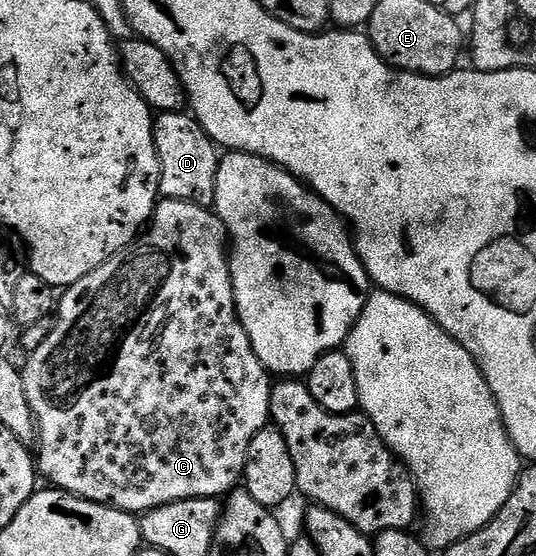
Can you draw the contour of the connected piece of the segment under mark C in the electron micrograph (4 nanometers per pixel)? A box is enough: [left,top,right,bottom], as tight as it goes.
[22,199,273,514]

